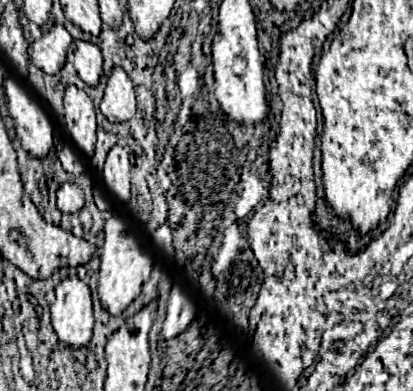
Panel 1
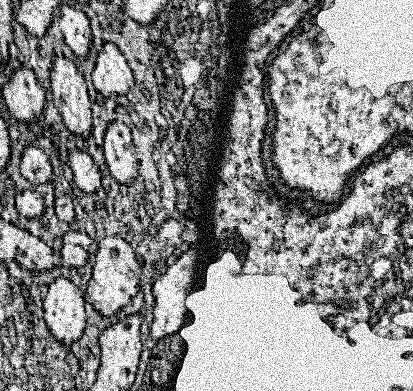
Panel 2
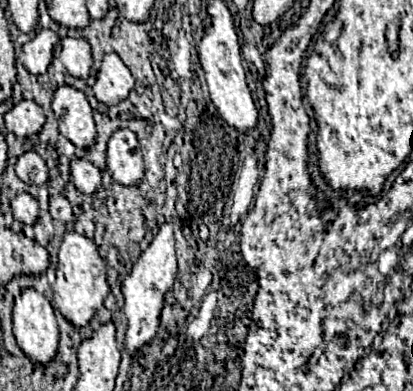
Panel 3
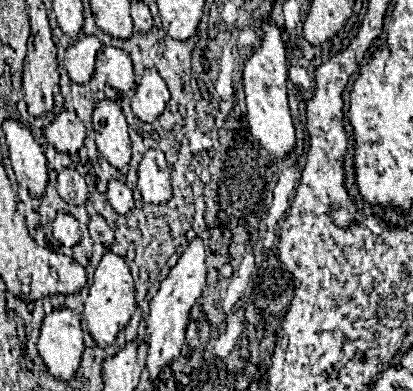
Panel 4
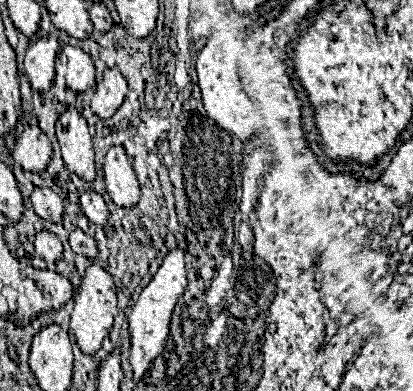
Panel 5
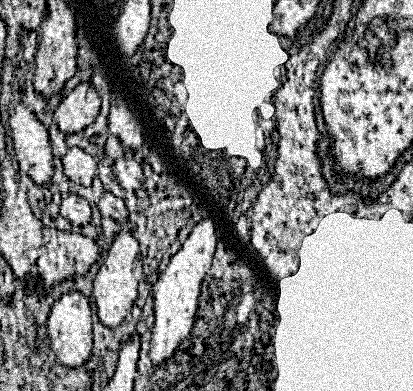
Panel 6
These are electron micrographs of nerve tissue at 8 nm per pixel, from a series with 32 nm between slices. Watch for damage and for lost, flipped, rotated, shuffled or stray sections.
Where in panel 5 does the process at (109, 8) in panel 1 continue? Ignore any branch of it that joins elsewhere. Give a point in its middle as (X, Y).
(102, 20)

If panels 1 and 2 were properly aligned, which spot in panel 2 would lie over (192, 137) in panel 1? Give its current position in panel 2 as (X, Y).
(193, 118)

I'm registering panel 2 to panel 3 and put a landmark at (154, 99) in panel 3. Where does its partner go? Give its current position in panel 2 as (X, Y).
(152, 100)

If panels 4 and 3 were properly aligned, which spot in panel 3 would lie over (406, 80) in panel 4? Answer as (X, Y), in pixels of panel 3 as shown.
(364, 50)

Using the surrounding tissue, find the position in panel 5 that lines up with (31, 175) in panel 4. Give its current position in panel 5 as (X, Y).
(3, 194)

